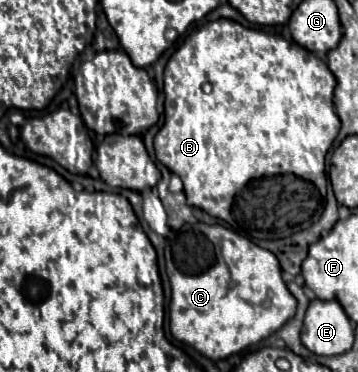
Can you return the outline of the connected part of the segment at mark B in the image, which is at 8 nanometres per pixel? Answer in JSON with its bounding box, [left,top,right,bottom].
[155,18,339,240]

